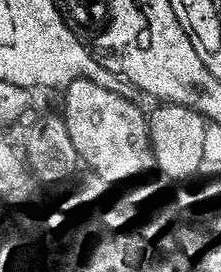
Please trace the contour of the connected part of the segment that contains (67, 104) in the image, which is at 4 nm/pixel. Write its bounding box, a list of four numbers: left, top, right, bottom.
[61,77,155,187]

